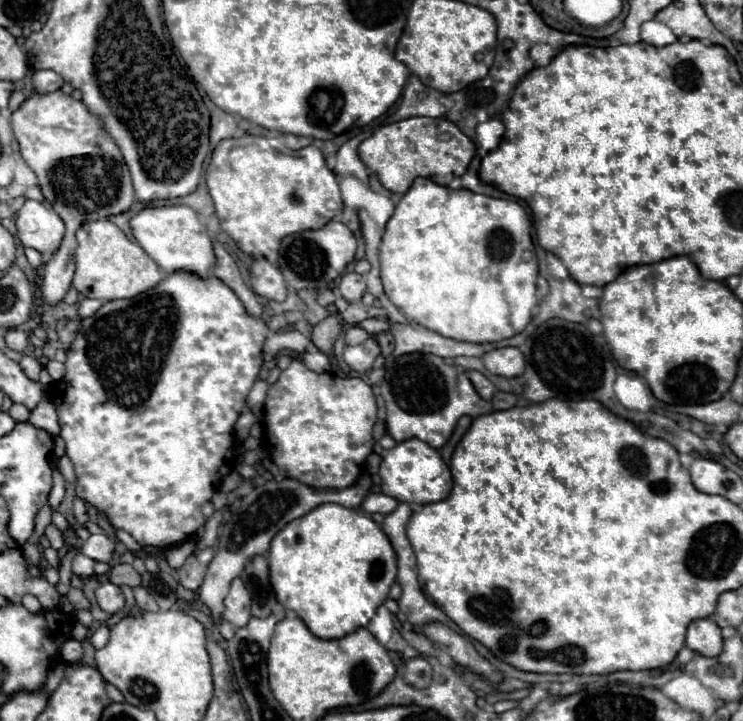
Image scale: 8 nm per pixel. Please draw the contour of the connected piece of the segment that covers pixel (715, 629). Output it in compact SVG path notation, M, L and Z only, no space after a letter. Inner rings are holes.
M712 619L692 621L686 631L686 647L704 657L718 657L722 649L720 627Z

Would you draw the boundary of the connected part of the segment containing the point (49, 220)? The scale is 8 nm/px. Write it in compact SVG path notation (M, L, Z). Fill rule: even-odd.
M26 201L16 219L18 237L24 247L32 247L42 255L52 255L64 237L62 219L44 203Z

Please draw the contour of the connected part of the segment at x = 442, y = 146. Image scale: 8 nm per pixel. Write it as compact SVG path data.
M410 117L392 125L384 125L364 139L358 147L362 163L378 175L380 183L392 193L406 193L416 177L430 177L438 185L448 185L452 177L464 175L476 153L476 145L448 119Z

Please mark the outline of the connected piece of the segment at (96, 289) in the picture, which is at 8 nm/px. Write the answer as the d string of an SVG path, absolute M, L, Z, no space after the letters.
M88 221L84 223L78 233L78 249L76 249L76 273L74 273L74 287L80 291L82 297L94 299L126 299L136 297L152 287L156 287L162 279L160 267L154 263L144 249L130 241L112 221Z

